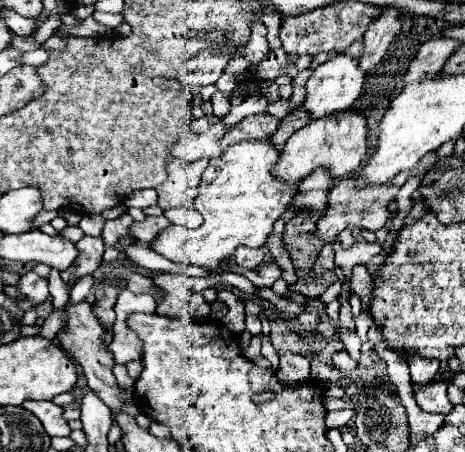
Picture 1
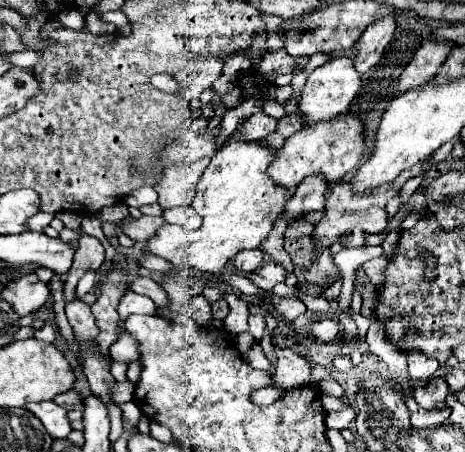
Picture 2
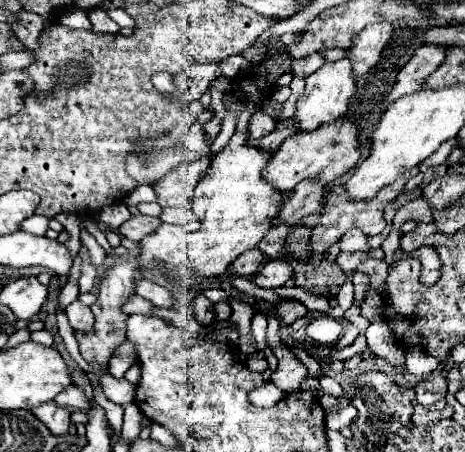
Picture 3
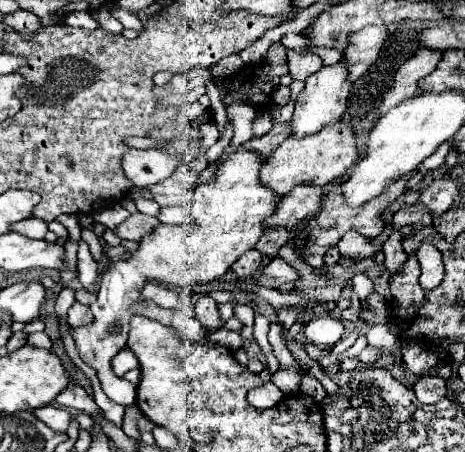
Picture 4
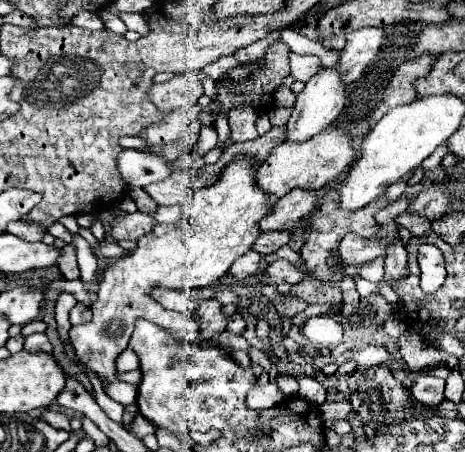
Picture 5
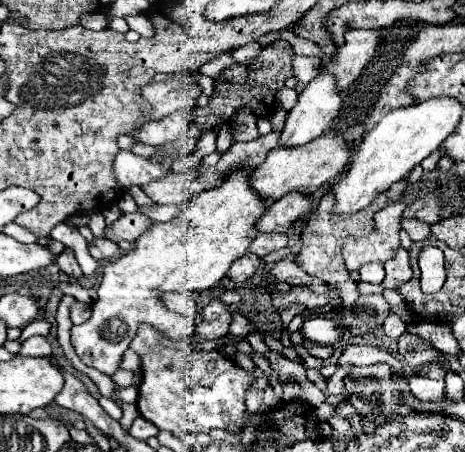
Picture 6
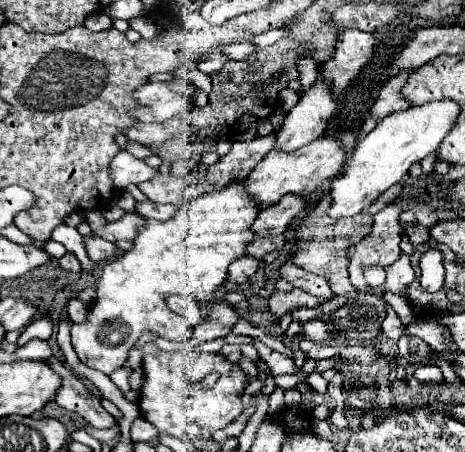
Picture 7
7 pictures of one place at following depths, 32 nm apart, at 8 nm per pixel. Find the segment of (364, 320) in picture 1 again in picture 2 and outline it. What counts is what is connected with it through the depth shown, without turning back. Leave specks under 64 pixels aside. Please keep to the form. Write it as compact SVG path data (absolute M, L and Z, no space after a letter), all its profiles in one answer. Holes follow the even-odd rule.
M352 310L349 311L349 315L358 327L358 338L365 340L371 320L367 320L367 318L363 317L360 313L355 313Z

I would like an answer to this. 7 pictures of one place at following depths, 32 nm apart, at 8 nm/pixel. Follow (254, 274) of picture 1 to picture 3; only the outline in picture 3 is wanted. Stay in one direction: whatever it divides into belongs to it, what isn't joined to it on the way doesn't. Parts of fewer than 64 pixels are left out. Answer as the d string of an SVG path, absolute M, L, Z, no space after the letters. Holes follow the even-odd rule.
M270 260L256 276L252 276L252 282L258 284L260 288L276 288L280 284L286 284L286 280L290 280L294 276L292 268L286 266L282 260Z

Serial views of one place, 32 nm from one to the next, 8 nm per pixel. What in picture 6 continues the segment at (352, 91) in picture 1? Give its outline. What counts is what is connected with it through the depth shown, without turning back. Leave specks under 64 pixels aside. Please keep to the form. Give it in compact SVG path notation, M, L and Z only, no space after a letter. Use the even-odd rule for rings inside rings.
M322 70L298 94L298 102L288 114L288 120L286 120L282 138L280 138L280 146L300 146L300 144L306 144L306 142L314 140L316 136L320 136L324 130L330 128L330 124L338 116L340 108L342 108L342 90L336 86L336 76Z

